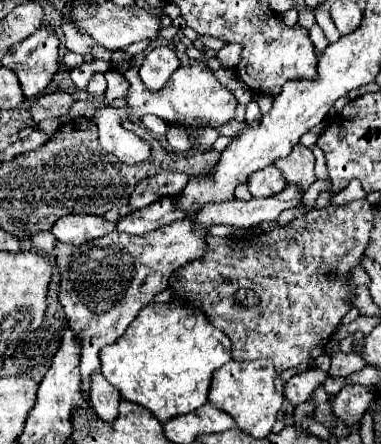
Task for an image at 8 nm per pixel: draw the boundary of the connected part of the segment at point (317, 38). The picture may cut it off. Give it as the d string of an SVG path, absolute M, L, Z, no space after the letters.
M315 24L313 28L311 28L311 40L313 40L313 44L315 44L315 50L321 54L321 50L323 48L327 48L327 44L329 44L329 40L325 38L325 34L323 34L323 30Z

